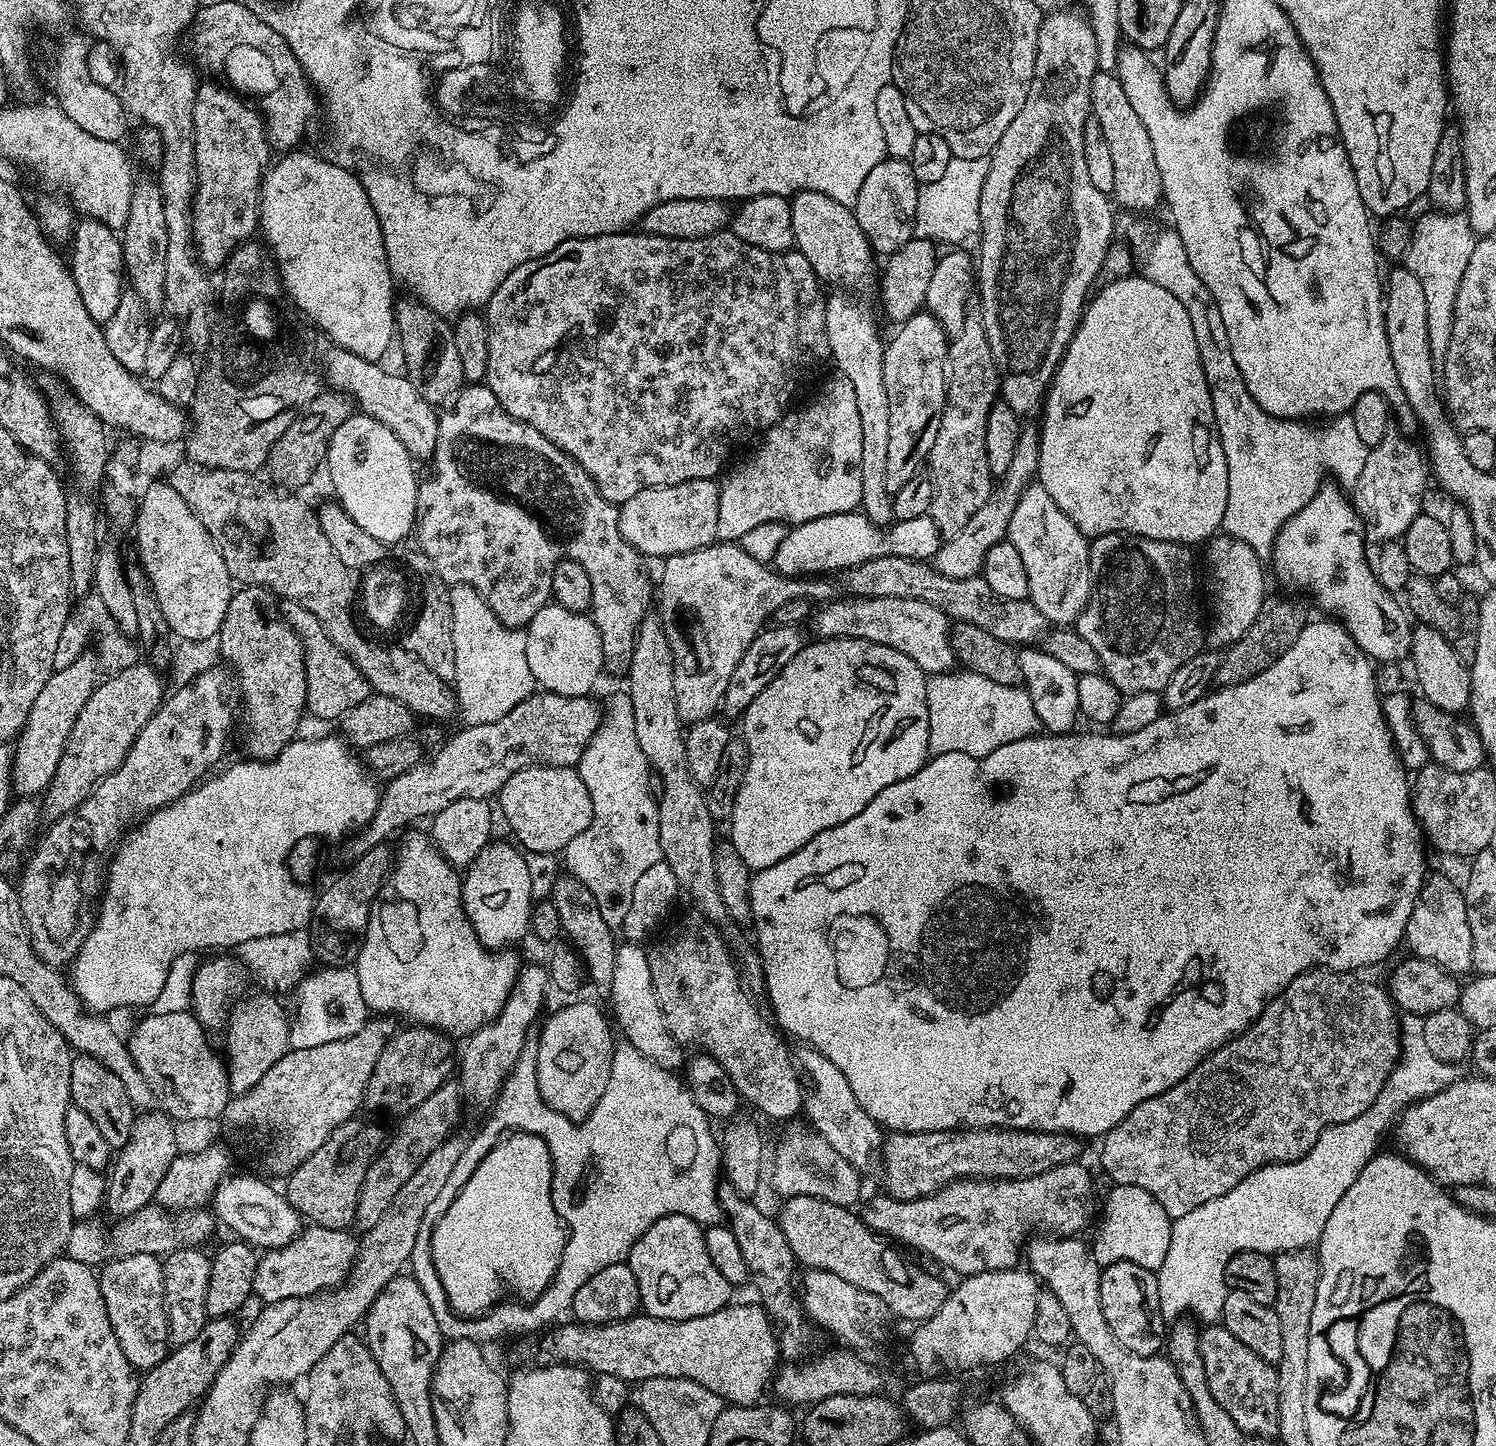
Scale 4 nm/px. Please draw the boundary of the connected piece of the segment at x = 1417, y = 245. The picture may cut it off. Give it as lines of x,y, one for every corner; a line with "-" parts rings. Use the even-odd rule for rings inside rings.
1435,210
1420,217
1413,223
1411,244
1404,259
1408,272
1418,278
1425,291
1427,338
1432,362
1441,365
1449,348
1453,328
1453,306
1457,298
1462,274
1470,262
1477,242
1476,233
1469,224
1467,213
1439,213

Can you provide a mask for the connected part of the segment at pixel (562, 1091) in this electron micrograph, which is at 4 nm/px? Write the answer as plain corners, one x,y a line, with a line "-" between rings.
568,1004
543,1021
540,1044
535,1045
536,1081
541,1098
550,1110
558,1110
558,1114
574,1122
585,1120
598,1106
598,1098
606,1094
606,1086
610,1086
616,1044
612,1040
613,1025
606,1012
605,1016
596,1004

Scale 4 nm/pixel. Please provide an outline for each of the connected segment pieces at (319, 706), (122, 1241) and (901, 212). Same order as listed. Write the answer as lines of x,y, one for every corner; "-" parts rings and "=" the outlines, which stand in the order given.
281,599
280,615
284,621
298,634
304,651
306,662
306,708
320,720
339,721
354,706
358,706
370,694
368,679
354,666
352,659
332,641
330,634
322,630
322,622
306,610
306,606
298,606
298,602
=
153,1202
142,1206
142,1210
138,1210
132,1216
117,1219
115,1255
122,1257
130,1254
150,1254
163,1258
175,1248
194,1248
203,1245
203,1240
210,1239
212,1231
218,1228
215,1215
207,1207
204,1208
193,1206
173,1214
169,1209
=
886,158
866,174
866,182
862,182
862,190
858,190
854,211
873,253
880,255
881,252
881,257
887,258
914,239
918,194
914,170
907,159

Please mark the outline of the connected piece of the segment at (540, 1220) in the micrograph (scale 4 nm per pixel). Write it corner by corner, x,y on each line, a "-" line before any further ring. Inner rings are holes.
514,1132
505,1135
490,1150
490,1154
486,1154
486,1158
482,1158
482,1162
478,1162
478,1170
474,1170
474,1174
470,1174
470,1178
466,1182
466,1186
462,1186
458,1198
454,1198
454,1202
450,1202
450,1210
446,1210
442,1214
442,1218
438,1218
432,1228
434,1270
438,1270
438,1278
442,1282
442,1290
446,1290
449,1309
458,1316
476,1318
481,1314
487,1313
493,1306
499,1305
501,1303
501,1301
499,1302
500,1295
504,1291
513,1292
520,1299
517,1301
520,1302
531,1302
538,1299
558,1270
560,1259
564,1253
565,1239
566,1229
560,1215
554,1210
554,1202
552,1201
552,1155
546,1146
546,1142
541,1136
535,1136
529,1132

